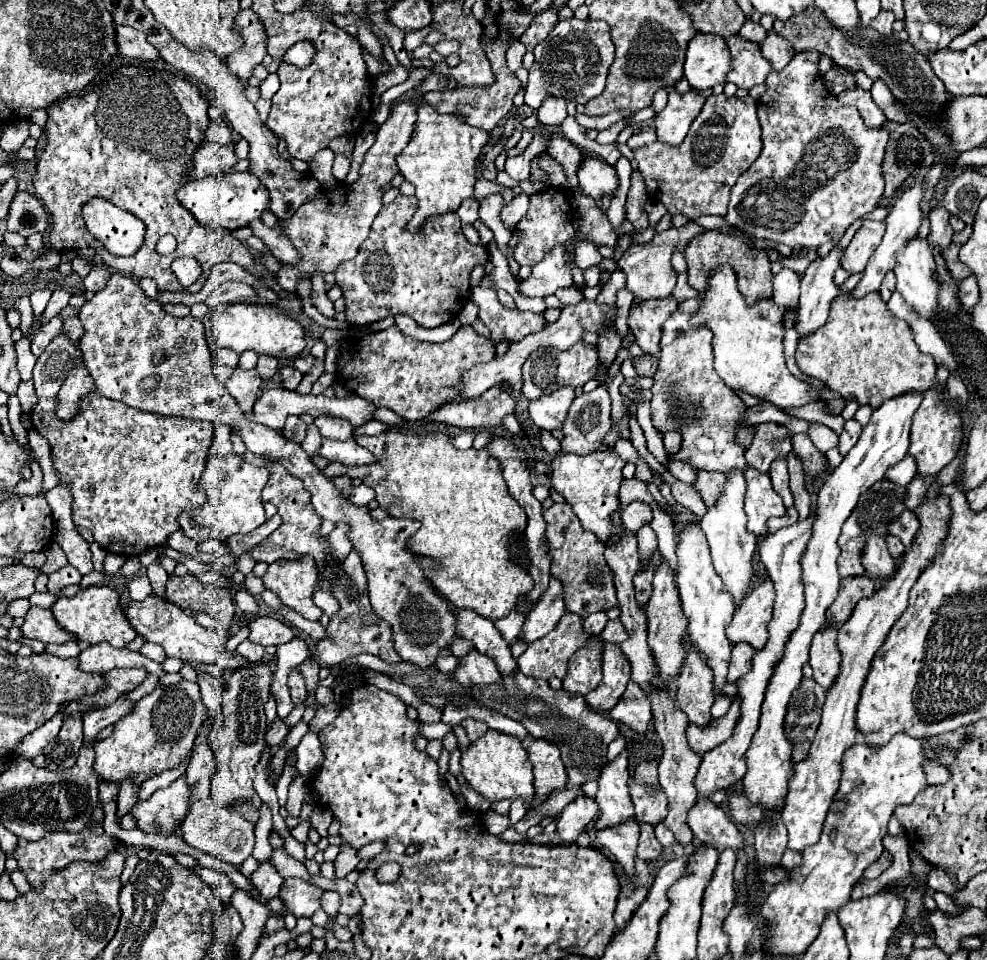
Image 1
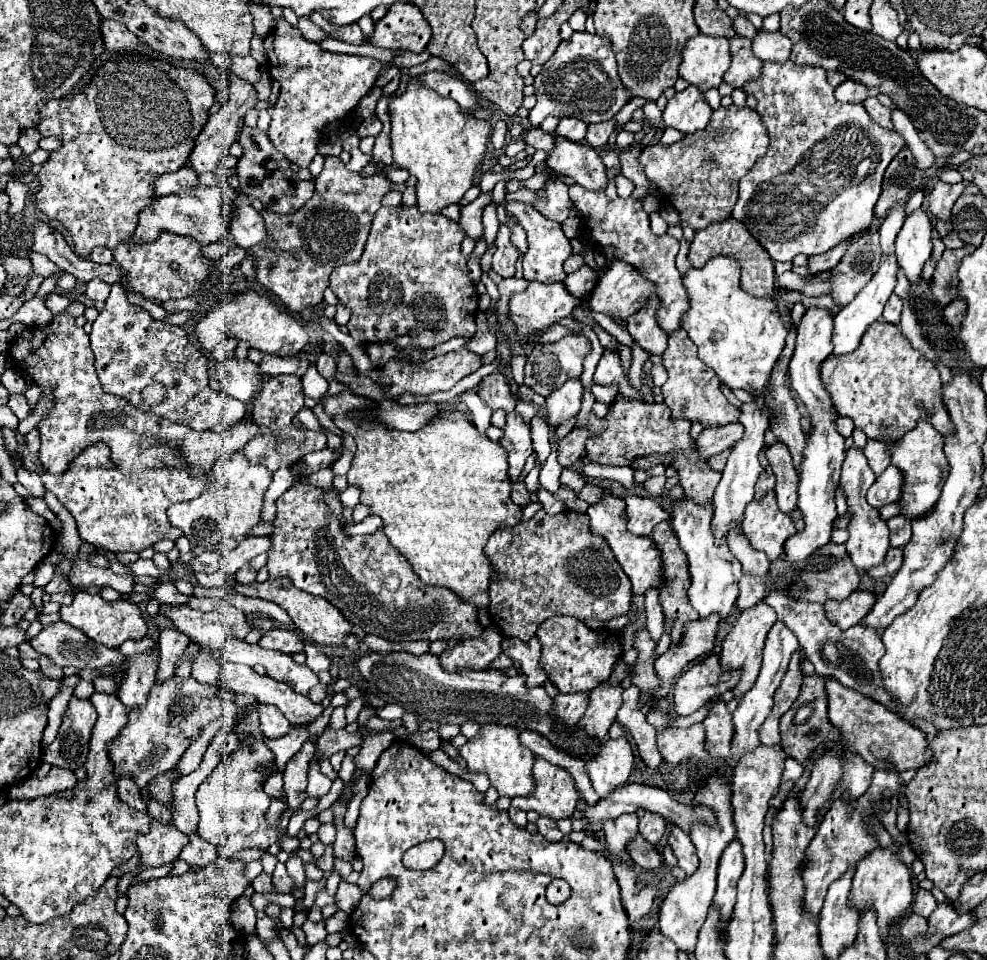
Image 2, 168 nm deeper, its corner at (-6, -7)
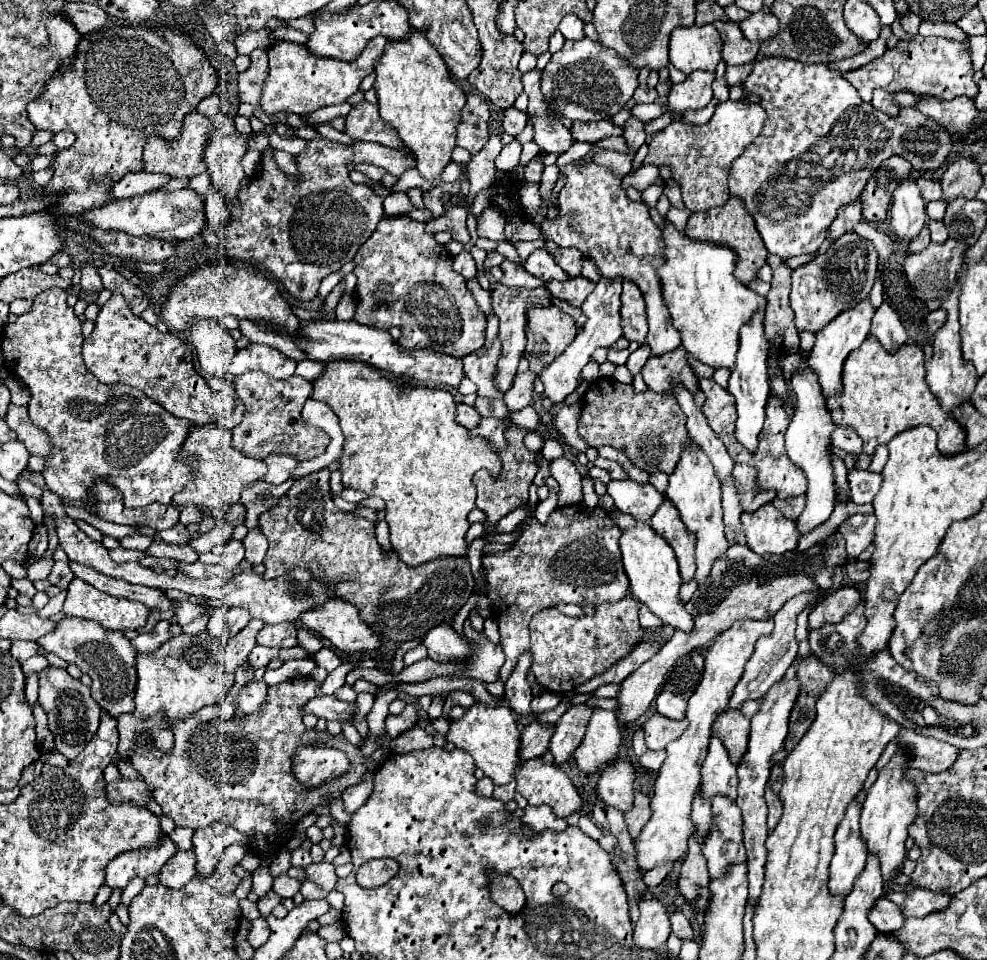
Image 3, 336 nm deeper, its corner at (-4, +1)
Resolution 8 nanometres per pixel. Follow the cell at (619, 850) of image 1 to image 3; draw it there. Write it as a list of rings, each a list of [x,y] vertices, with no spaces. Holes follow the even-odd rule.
[[[616,758],[598,780],[598,796],[604,806],[628,812],[634,804],[634,768],[628,758]]]

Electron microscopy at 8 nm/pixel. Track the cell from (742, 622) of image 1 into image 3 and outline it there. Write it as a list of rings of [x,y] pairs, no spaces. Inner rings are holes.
[[[768,614],[768,620],[758,620],[758,622],[744,620],[744,622],[738,622],[734,628],[722,632],[716,638],[716,642],[710,646],[710,650],[706,654],[702,682],[696,688],[696,692],[692,694],[692,698],[688,700],[686,718],[690,720],[690,726],[676,742],[670,742],[666,746],[668,758],[664,760],[664,764],[658,772],[656,786],[654,786],[654,798],[650,800],[652,816],[650,816],[646,828],[636,838],[636,846],[638,846],[636,862],[638,862],[640,870],[646,872],[660,862],[678,860],[686,852],[688,838],[694,834],[694,828],[690,822],[692,798],[700,784],[700,768],[702,768],[702,762],[708,752],[712,722],[722,710],[726,710],[728,700],[732,698],[732,688],[738,684],[740,676],[744,674],[744,666],[754,652],[756,640],[762,636],[768,636],[772,632],[772,628],[774,628],[774,622],[772,622],[770,614]]]

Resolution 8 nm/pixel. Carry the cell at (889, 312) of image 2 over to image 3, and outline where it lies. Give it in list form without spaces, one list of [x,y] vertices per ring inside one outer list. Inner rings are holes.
[[[882,302],[882,306],[876,310],[874,318],[872,318],[872,328],[870,334],[878,338],[878,342],[886,348],[886,350],[896,350],[898,346],[902,346],[906,342],[906,330],[900,322],[900,316],[896,314],[896,310],[888,304]]]

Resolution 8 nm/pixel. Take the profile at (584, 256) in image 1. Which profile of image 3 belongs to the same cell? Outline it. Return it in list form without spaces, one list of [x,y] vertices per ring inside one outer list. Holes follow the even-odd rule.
[[[576,276],[576,278],[568,278],[564,282],[560,280],[550,280],[548,282],[548,290],[554,298],[562,298],[568,300],[574,306],[580,306],[584,302],[584,298],[592,292],[596,284],[584,276]]]

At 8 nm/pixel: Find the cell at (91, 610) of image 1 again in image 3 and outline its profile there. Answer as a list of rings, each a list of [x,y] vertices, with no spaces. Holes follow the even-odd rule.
[[[74,578],[68,586],[68,596],[64,600],[64,608],[62,612],[66,616],[76,616],[76,618],[86,618],[86,620],[94,620],[98,622],[104,630],[108,632],[114,632],[114,630],[138,630],[146,624],[146,618],[148,618],[148,612],[150,608],[140,604],[140,602],[132,602],[132,600],[124,600],[124,598],[114,598],[110,594],[104,594],[96,588],[92,588],[88,582],[80,580],[80,578]],[[72,612],[72,614],[70,614]],[[76,612],[76,614],[74,614]]]

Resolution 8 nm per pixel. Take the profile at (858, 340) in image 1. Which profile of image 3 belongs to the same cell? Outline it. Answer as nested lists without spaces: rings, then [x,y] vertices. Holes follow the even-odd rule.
[[[868,336],[856,352],[848,354],[842,372],[842,390],[826,400],[836,424],[852,426],[864,442],[864,452],[872,456],[878,444],[888,444],[898,432],[928,424],[938,432],[938,450],[958,454],[964,450],[964,430],[956,420],[942,412],[940,402],[924,382],[924,352],[916,344],[904,344],[896,352],[884,352],[876,338]]]

